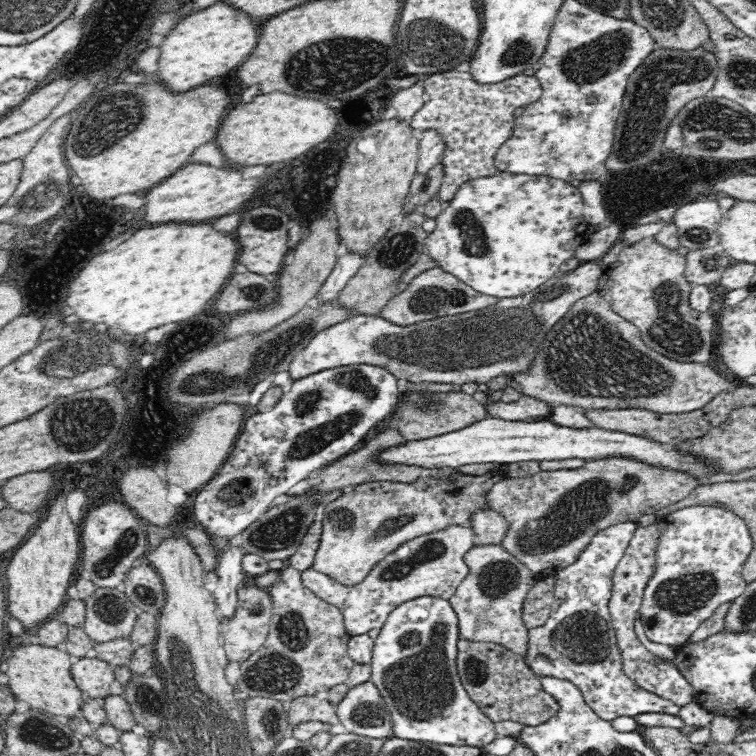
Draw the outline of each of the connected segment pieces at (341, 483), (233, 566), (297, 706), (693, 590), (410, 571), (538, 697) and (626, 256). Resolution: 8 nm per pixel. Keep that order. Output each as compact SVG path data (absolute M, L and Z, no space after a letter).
M396 427L380 430L363 448L344 455L341 459L338 459L336 462L333 462L322 469L311 472L307 477L309 484L307 490L323 495L326 492L333 490L345 490L352 486L374 481L400 483L416 482L419 474L425 473L424 468L417 468L417 466L414 465L402 465L402 463L376 463L376 458L378 458L378 454L380 454L380 450L390 448L390 446L400 446L400 444L404 444L404 442L407 442L407 440L398 433Z
M226 543L219 552L216 566L217 587L214 591L218 614L223 618L232 618L234 610L238 608L238 590L244 587L244 569L242 568L242 557L244 556L238 547Z
M316 695L300 697L286 704L287 718L292 729L302 722L318 721L336 726L341 720L336 713L337 705L328 699L320 700Z
M688 506L677 510L673 507L659 515L657 520L662 536L656 550L656 572L644 588L639 616L647 638L656 644L678 647L690 638L691 634L720 605L738 598L746 588L743 566L753 549L753 540L742 518L722 507Z
M469 525L448 526L444 530L413 538L398 546L388 556L384 556L384 560L378 562L356 586L344 586L312 567L302 571L302 583L317 597L342 611L344 626L351 636L363 635L372 628L382 628L390 612L396 610L402 602L424 596L449 600L469 573L464 557L475 544L475 533Z
M459 639L456 667L462 687L491 722L513 720L524 726L539 726L558 713L558 701L544 690L524 657L505 646Z
M653 237L646 238L624 249L603 270L598 282L598 294L608 302L611 310L636 326L646 346L678 362L708 363L716 350L718 327L716 318L704 318L706 313L693 310L690 305L692 285L686 281L685 256L661 246Z

